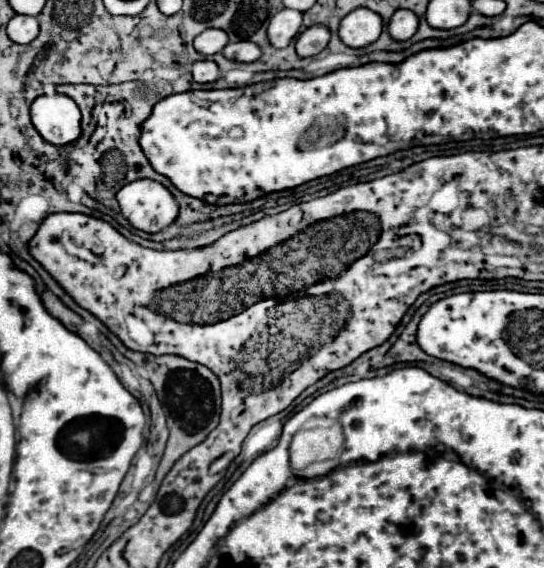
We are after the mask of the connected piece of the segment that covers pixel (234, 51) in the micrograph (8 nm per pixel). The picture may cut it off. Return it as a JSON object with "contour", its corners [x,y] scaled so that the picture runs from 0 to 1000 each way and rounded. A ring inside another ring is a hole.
{"contour":[[[439,72],[439,76],[417,76],[410,86],[410,97],[428,107],[443,111],[465,111],[480,100],[480,86],[465,72]]]}

